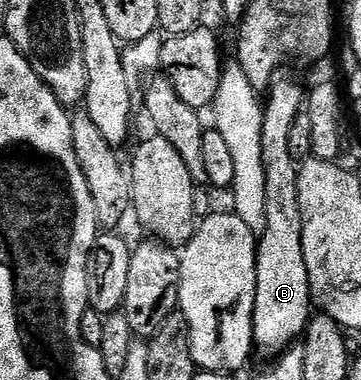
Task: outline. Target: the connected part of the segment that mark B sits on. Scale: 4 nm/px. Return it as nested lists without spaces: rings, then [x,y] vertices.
[[[274,80],[267,90],[268,99],[263,108],[263,175],[267,175],[267,227],[259,234],[257,243],[257,290],[255,291],[255,311],[253,312],[253,344],[256,352],[280,355],[294,344],[293,341],[304,334],[310,320],[311,298],[309,296],[309,272],[303,259],[303,239],[301,238],[301,212],[299,211],[299,191],[297,190],[297,170],[299,163],[291,155],[288,143],[291,123],[303,111],[303,89],[293,81]]]

